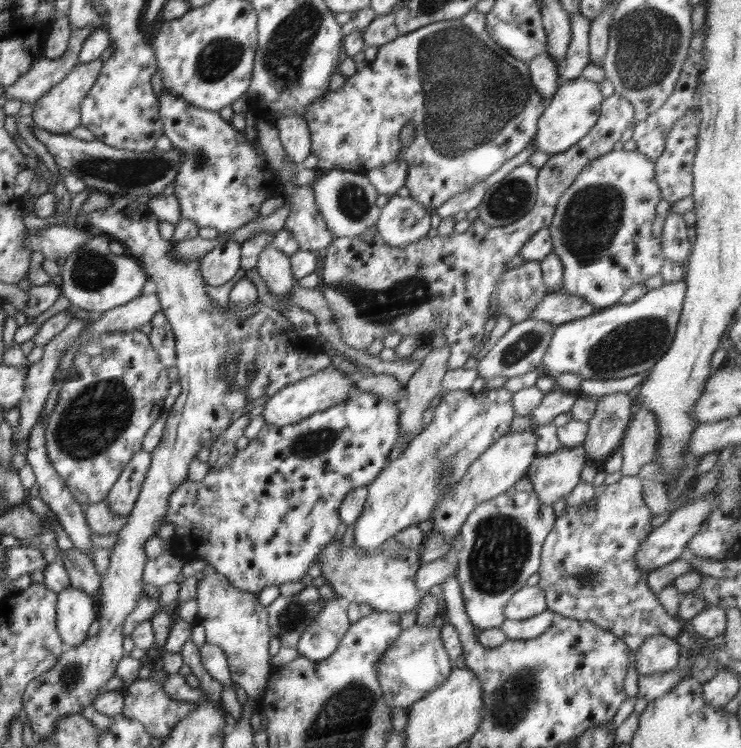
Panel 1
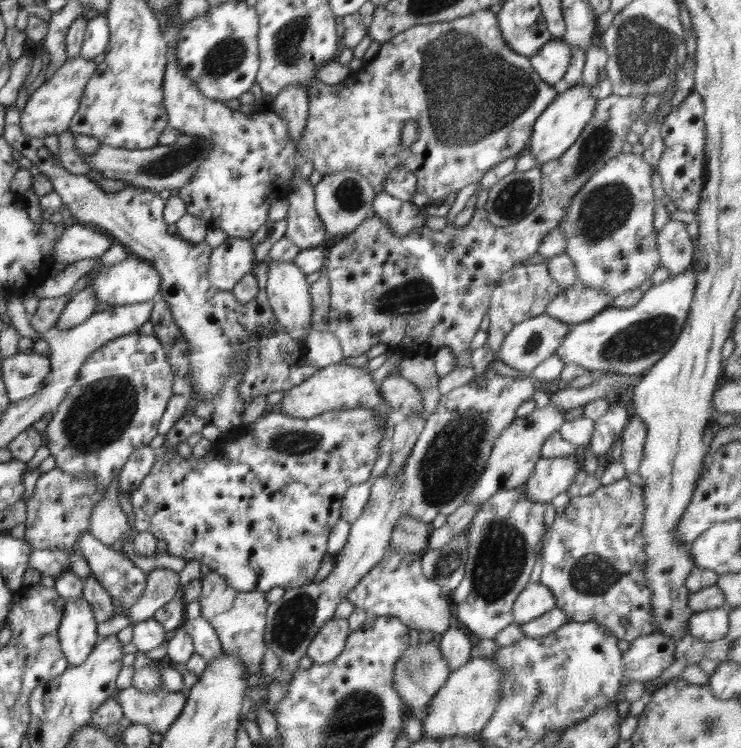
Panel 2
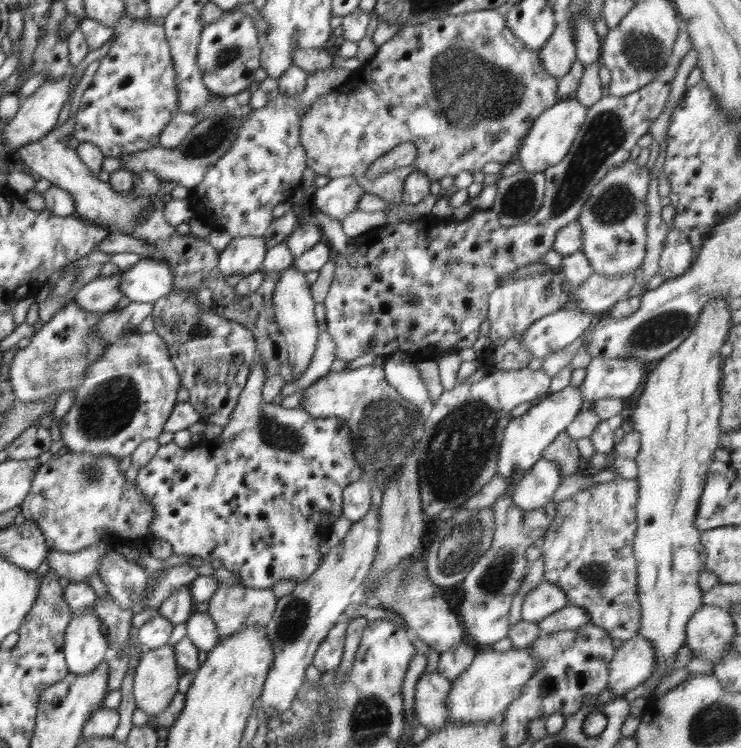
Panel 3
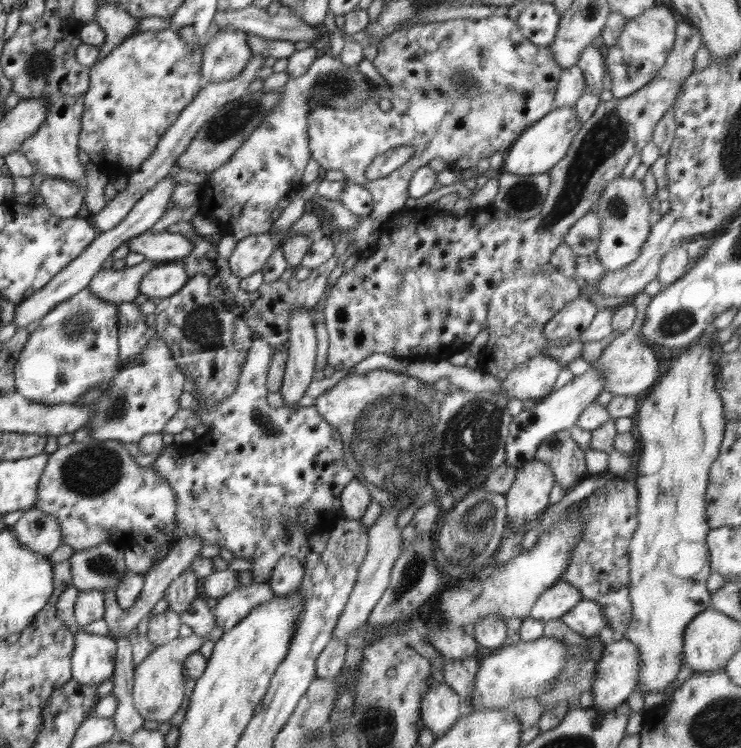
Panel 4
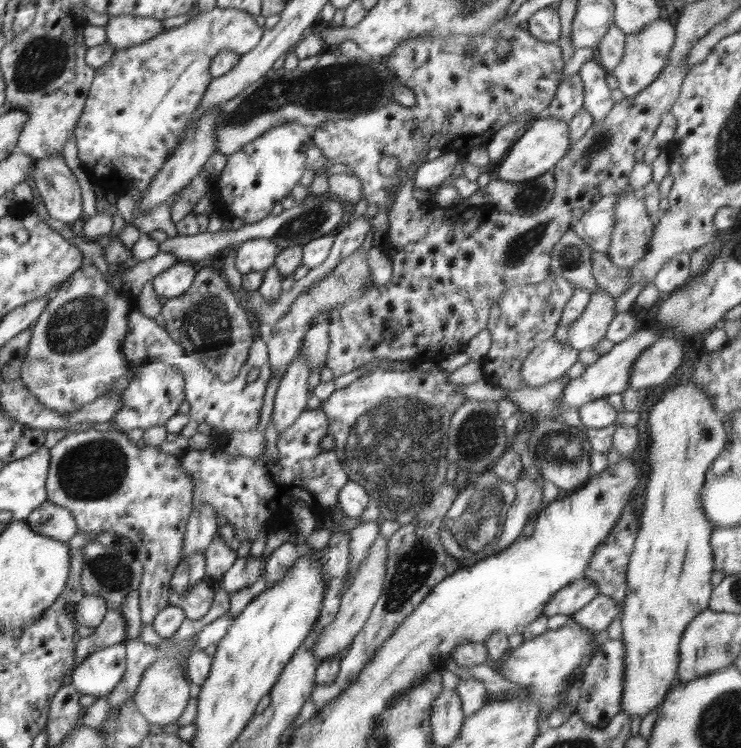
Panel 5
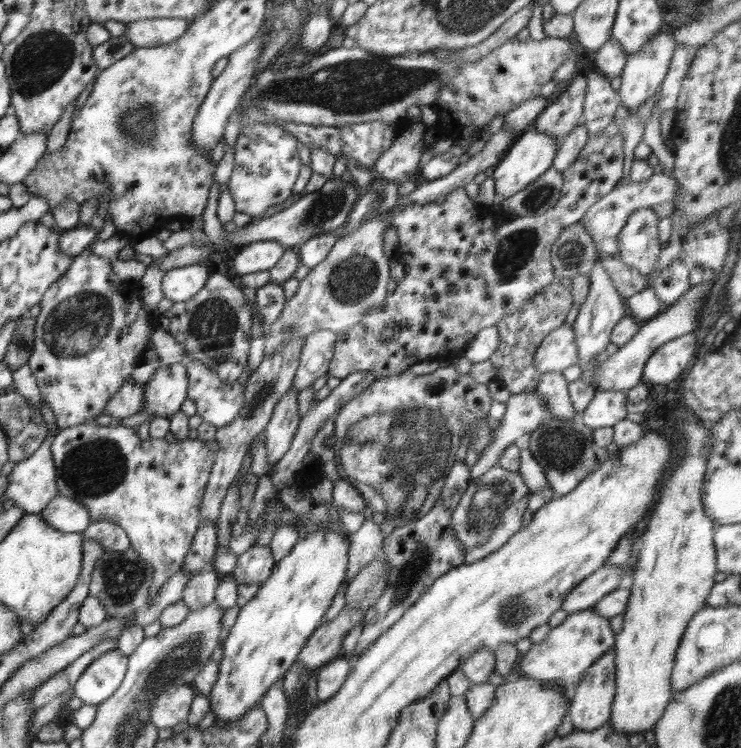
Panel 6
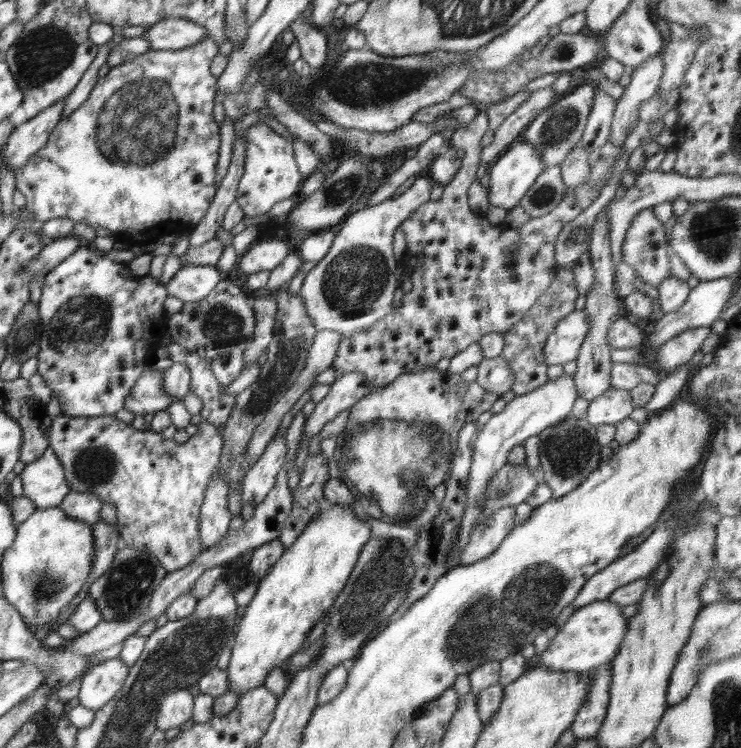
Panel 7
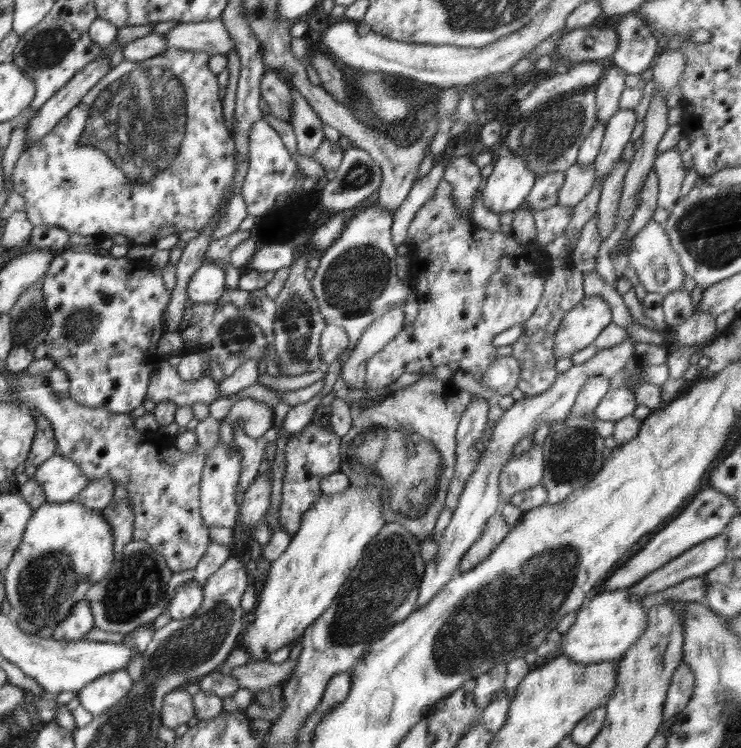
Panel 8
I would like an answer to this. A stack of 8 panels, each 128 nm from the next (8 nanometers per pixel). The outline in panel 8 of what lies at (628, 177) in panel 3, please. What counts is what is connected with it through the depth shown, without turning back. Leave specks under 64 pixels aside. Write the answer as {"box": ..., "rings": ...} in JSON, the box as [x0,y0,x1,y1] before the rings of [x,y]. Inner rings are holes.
{"box":[628,219,685,296],"rings":[[[650,219],[631,238],[628,262],[630,275],[648,292],[660,292],[666,296],[670,291],[683,287],[685,272],[678,261],[677,253],[670,246],[663,223]]]}

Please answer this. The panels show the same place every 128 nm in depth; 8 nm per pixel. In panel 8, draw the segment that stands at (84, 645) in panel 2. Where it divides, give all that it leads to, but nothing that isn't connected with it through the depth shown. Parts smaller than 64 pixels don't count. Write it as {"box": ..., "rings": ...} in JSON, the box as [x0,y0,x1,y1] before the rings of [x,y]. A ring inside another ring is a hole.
{"box":[77,669,133,717],"rings":[[[126,669],[99,676],[77,691],[80,705],[91,712],[94,717],[98,716],[102,712],[108,711],[128,694],[133,680]]]}

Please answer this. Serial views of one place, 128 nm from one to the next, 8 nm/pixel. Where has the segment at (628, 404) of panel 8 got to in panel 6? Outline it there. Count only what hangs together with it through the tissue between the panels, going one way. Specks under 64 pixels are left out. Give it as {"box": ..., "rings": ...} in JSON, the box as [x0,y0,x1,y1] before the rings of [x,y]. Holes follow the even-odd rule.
{"box":[579,390,628,428],"rings":[[[606,390],[595,392],[594,398],[586,410],[579,415],[580,422],[592,428],[614,427],[614,424],[624,419],[628,411],[626,391]]]}

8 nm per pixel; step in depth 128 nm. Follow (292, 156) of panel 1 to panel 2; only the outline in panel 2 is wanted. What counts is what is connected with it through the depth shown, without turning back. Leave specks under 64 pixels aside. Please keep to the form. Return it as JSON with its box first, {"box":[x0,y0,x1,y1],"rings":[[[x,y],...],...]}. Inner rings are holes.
{"box":[270,84,309,143],"rings":[[[289,84],[273,99],[270,106],[282,120],[285,120],[289,131],[289,139],[296,143],[302,136],[302,131],[307,123],[309,111],[309,98],[306,86]]]}

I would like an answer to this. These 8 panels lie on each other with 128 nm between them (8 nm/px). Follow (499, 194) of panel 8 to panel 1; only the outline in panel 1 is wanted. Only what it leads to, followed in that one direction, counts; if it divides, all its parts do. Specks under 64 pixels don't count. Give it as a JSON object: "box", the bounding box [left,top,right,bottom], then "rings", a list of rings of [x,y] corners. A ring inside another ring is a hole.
{"box":[533,76,603,155],"rings":[[[583,76],[560,85],[538,119],[538,132],[533,142],[537,146],[537,150],[553,155],[563,153],[573,147],[581,138],[591,132],[591,128],[598,120],[599,107],[603,100],[600,83],[590,81]]]}

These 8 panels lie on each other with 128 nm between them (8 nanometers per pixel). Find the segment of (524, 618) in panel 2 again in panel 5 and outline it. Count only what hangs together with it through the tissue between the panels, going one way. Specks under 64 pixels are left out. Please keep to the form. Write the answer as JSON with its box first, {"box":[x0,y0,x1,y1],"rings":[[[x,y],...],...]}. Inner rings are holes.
{"box":[544,578,598,618],"rings":[[[586,578],[578,579],[556,592],[546,603],[544,615],[547,618],[556,614],[570,616],[598,595],[596,584]]]}

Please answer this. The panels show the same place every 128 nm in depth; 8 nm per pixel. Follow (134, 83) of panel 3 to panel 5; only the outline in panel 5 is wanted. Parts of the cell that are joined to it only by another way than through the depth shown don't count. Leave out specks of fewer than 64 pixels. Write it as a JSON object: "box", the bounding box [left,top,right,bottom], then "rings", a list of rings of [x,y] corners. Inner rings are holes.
{"box":[75,7,264,217],"rings":[[[214,7],[210,12],[202,14],[200,17],[190,21],[184,26],[179,28],[172,28],[154,36],[152,40],[129,46],[125,49],[120,49],[113,54],[113,57],[103,67],[95,69],[95,75],[87,94],[87,99],[83,108],[83,113],[80,115],[77,128],[75,129],[76,136],[76,148],[78,148],[78,158],[80,159],[80,168],[84,174],[90,178],[95,186],[100,187],[105,193],[114,191],[118,198],[122,195],[132,195],[134,198],[134,209],[132,209],[133,216],[137,217],[142,214],[141,208],[139,208],[139,202],[145,195],[146,189],[149,184],[153,182],[154,175],[160,172],[160,168],[170,160],[170,156],[178,146],[178,142],[182,140],[183,128],[188,124],[194,111],[197,110],[198,104],[201,103],[203,92],[209,87],[210,81],[213,79],[210,76],[209,66],[211,60],[222,51],[232,51],[239,55],[250,52],[262,39],[264,28],[258,26],[257,18],[254,14],[250,14],[245,10],[238,10],[237,8],[218,8]]]}

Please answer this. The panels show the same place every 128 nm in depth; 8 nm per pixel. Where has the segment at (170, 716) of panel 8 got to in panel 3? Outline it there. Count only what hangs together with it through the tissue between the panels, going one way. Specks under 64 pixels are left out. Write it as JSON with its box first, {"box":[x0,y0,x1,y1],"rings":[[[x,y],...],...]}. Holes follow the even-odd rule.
{"box":[133,583,278,716],"rings":[[[220,583],[208,602],[207,613],[216,625],[219,640],[226,640],[232,634],[238,634],[249,626],[266,626],[272,618],[278,599],[271,588],[246,588],[244,585]],[[164,645],[160,648],[151,649],[147,654],[139,658],[133,678],[133,695],[135,705],[143,710],[148,716],[160,714],[170,704],[170,700],[178,693],[178,679],[183,671],[177,665],[174,645]]]}

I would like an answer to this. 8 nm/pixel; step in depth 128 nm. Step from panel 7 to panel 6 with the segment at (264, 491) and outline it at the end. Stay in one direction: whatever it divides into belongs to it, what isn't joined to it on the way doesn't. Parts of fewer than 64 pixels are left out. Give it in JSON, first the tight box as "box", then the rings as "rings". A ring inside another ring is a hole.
{"box":[265,389,302,473],"rings":[[[290,389],[274,408],[271,419],[266,426],[265,448],[269,460],[270,473],[283,454],[290,449],[302,416],[298,413],[298,400],[294,390]]]}

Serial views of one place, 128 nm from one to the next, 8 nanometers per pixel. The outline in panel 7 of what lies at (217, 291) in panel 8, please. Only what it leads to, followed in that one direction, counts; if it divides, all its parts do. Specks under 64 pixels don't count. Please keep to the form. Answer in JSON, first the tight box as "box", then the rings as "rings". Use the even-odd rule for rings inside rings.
{"box":[165,265,221,303],"rings":[[[183,265],[165,287],[170,296],[187,303],[206,298],[221,280],[217,266]]]}

